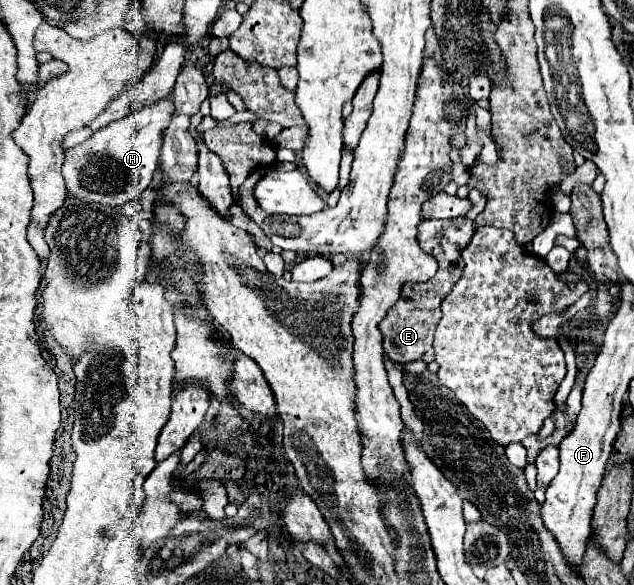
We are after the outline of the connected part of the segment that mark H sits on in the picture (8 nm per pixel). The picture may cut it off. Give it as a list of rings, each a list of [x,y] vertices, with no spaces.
[[[172,97],[158,99],[152,105],[134,111],[104,129],[96,131],[88,141],[66,151],[62,175],[66,179],[68,193],[84,201],[94,201],[110,207],[124,205],[126,201],[138,199],[152,181],[152,175],[160,163],[160,149],[164,131],[172,121],[174,101]]]

